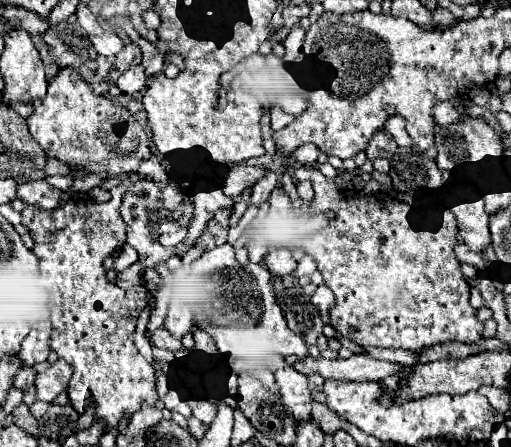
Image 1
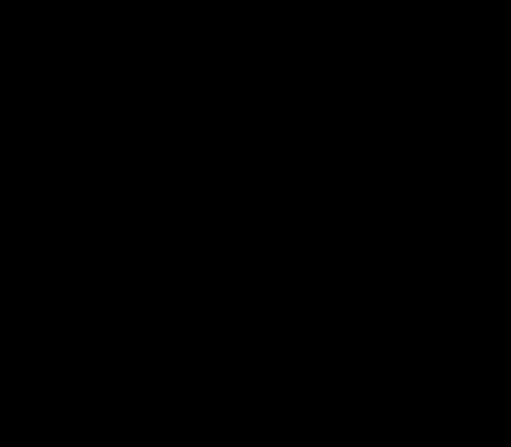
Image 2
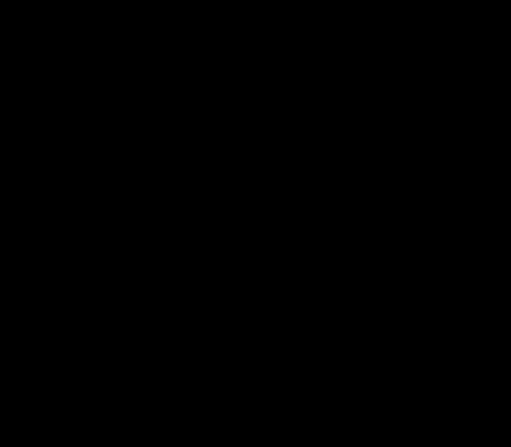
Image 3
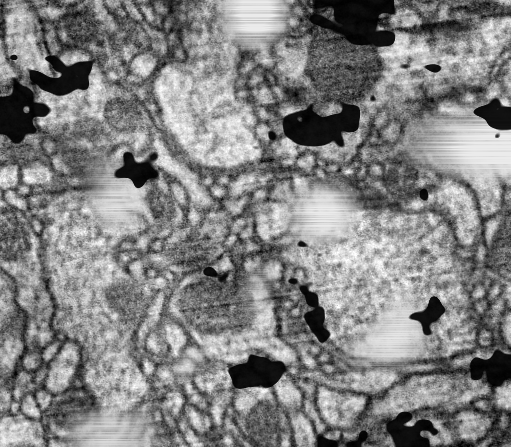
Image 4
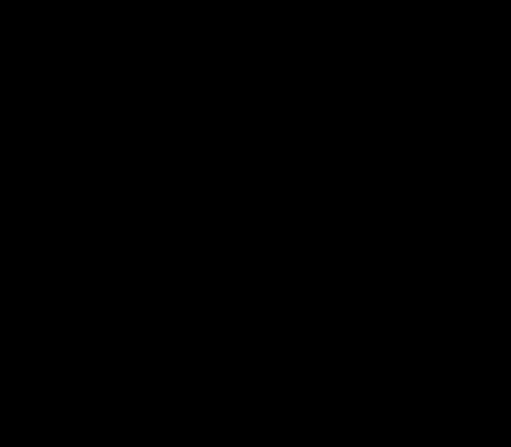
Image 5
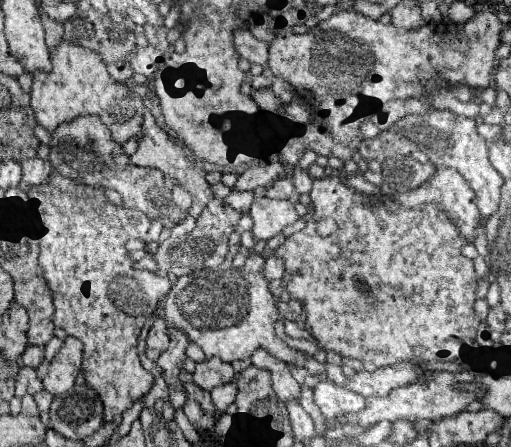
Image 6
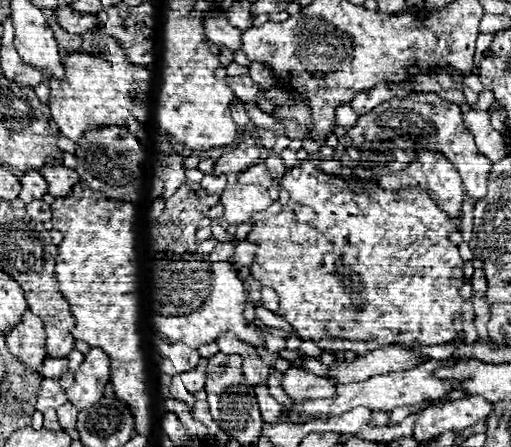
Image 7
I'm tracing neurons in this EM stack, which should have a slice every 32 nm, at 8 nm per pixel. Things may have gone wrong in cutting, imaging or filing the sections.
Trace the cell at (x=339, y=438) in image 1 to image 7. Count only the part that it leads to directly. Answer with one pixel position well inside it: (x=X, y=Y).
(x=315, y=445)

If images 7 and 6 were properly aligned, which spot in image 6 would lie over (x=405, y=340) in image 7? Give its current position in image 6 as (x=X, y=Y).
(x=423, y=354)

